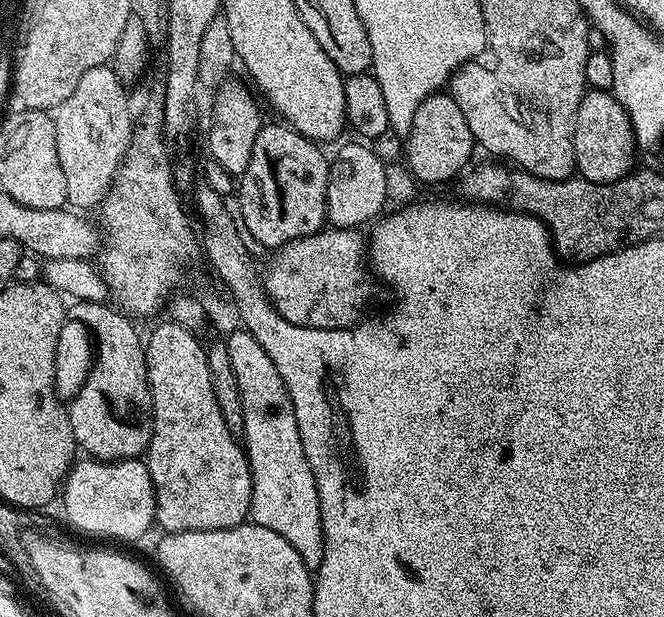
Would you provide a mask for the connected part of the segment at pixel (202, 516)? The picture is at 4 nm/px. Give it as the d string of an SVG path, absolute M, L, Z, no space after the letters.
M163 322L146 336L144 344L144 361L148 367L148 389L152 395L152 437L148 443L146 463L150 470L150 478L156 495L156 524L164 527L165 533L170 532L205 532L206 530L222 530L233 528L249 519L248 507L252 497L252 471L248 465L248 454L244 451L241 441L226 428L226 421L214 398L214 389L210 384L209 367L207 366L207 351L205 345L200 345L201 337L197 333L186 330L171 322Z

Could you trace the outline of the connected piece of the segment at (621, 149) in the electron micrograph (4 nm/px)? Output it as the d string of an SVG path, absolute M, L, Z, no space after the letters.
M608 90L585 91L576 115L574 154L576 155L576 172L590 182L609 184L620 180L633 171L632 159L638 153L636 136L632 132L632 123L628 112L616 97Z

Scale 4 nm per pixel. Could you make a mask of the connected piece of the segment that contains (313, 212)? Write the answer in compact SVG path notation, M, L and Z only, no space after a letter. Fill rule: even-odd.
M261 123L258 138L254 138L254 150L250 153L250 164L238 178L238 196L240 192L240 216L244 219L244 228L264 248L279 250L291 240L301 240L310 234L321 231L326 224L326 186L328 185L329 157L315 140L307 140L287 124Z

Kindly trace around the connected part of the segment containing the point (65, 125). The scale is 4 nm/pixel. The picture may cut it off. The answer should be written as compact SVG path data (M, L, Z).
M110 66L86 70L78 86L74 86L74 94L70 94L66 102L62 102L54 109L58 162L62 162L62 174L66 177L68 204L73 209L95 209L101 204L110 190L112 179L120 170L120 163L124 161L128 143L132 141L134 127L134 112L128 109L128 96L124 92L127 92L126 85L116 77L116 71Z

